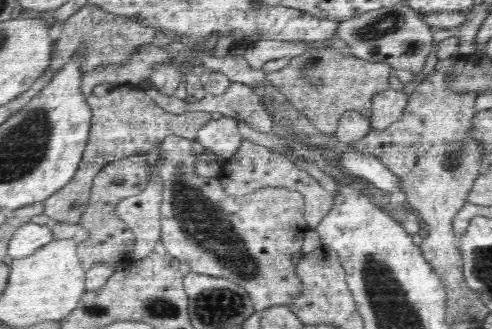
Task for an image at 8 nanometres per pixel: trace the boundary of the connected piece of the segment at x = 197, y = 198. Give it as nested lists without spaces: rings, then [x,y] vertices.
[[[168,134],[166,138],[161,142],[162,146],[159,152],[158,173],[162,179],[163,184],[163,201],[161,202],[161,242],[166,248],[166,252],[170,256],[177,258],[182,263],[186,264],[192,272],[207,274],[210,276],[217,276],[232,281],[234,284],[241,286],[251,298],[254,309],[258,312],[266,310],[266,308],[272,308],[274,306],[286,306],[291,301],[292,297],[295,297],[301,291],[301,282],[297,278],[295,273],[296,264],[293,263],[293,256],[298,253],[302,254],[301,248],[304,242],[304,234],[309,230],[308,223],[303,217],[305,215],[305,200],[302,194],[298,191],[288,188],[263,188],[252,191],[247,195],[239,195],[237,197],[228,196],[222,188],[219,182],[219,178],[202,178],[195,172],[195,166],[200,162],[199,157],[194,153],[192,149],[192,141],[175,134]]]

